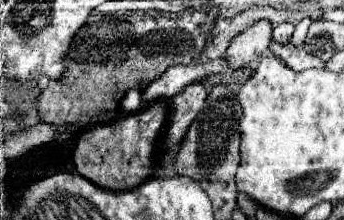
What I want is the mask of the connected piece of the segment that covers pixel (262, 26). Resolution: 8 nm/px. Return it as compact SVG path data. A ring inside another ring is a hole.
M260 20L232 40L232 44L226 50L226 62L230 64L232 70L242 70L262 56L270 40L272 24L268 20Z

